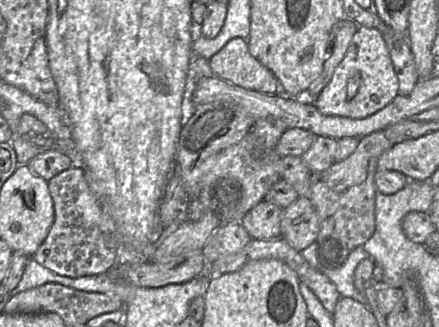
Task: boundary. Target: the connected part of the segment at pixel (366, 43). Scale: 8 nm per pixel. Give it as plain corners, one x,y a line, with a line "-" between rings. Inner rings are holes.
360,26
329,83
315,99
317,110
327,116
362,119
386,107
399,94
398,79
381,32

